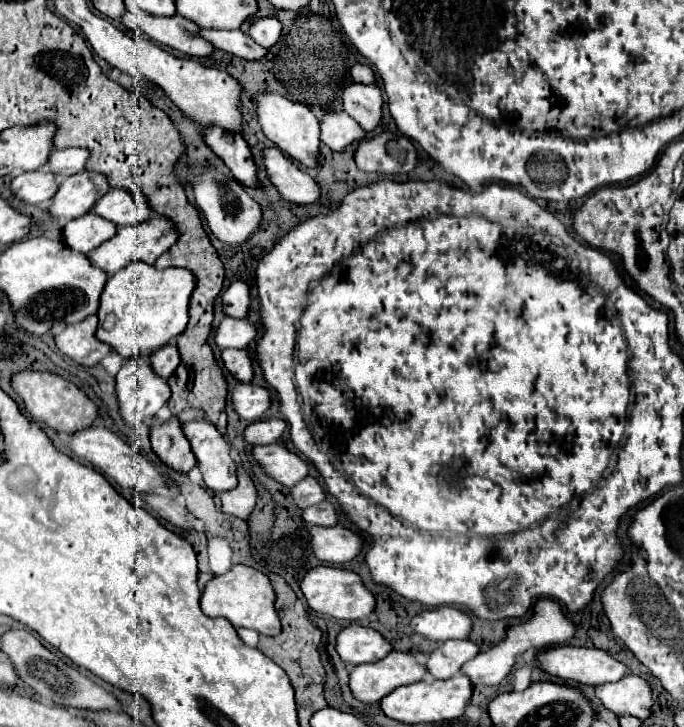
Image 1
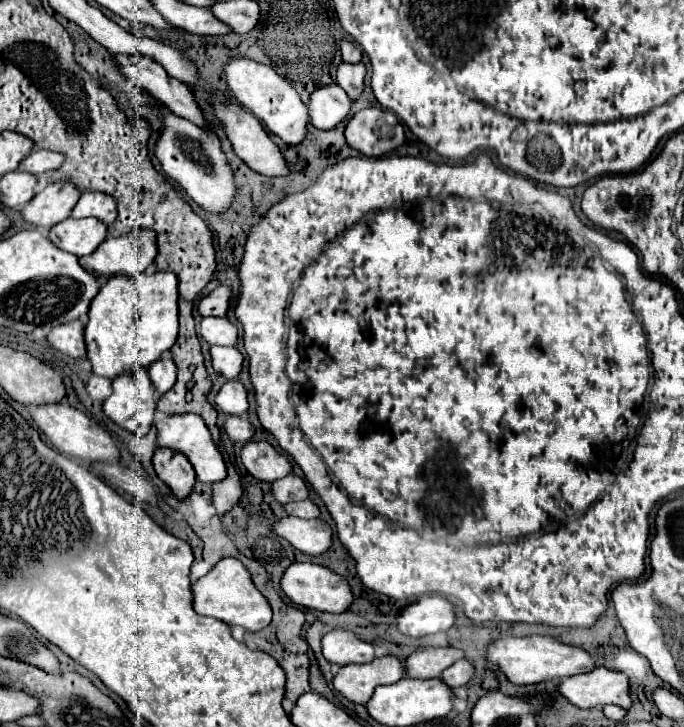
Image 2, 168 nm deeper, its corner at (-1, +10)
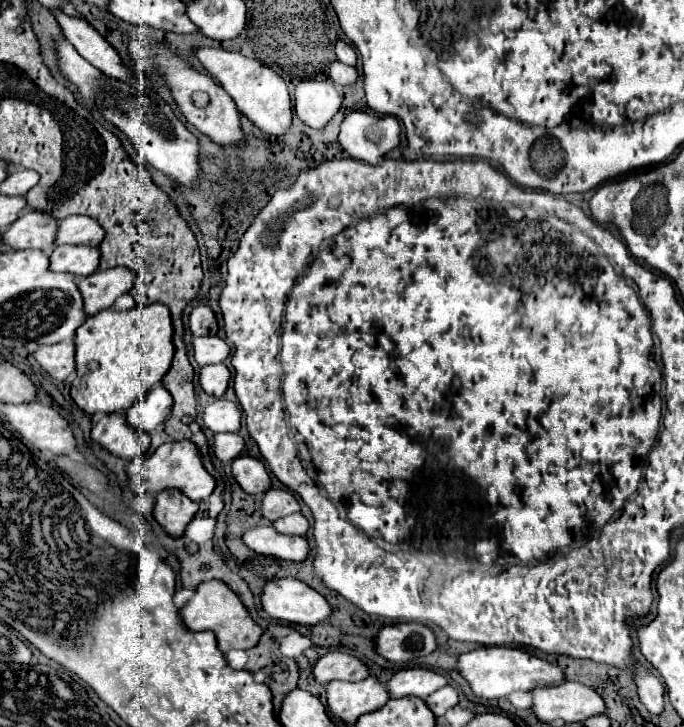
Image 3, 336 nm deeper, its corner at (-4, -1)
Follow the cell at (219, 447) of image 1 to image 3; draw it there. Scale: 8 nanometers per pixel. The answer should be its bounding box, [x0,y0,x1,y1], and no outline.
[125,442,215,502]

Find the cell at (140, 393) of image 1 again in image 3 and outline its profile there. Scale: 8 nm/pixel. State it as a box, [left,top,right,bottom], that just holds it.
[91,414,141,460]

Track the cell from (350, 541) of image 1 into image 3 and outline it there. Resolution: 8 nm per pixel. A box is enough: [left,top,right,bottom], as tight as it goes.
[241,526,309,560]

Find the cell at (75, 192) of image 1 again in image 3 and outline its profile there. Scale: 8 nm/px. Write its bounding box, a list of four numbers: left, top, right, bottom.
[1,212,57,250]

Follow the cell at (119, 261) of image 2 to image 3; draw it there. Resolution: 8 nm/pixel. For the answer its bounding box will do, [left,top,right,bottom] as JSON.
[77,268,135,316]

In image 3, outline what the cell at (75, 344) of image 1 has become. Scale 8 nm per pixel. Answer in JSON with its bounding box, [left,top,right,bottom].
[33,342,75,384]

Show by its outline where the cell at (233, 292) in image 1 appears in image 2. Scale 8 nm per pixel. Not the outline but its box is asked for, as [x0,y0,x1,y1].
[198,285,232,317]

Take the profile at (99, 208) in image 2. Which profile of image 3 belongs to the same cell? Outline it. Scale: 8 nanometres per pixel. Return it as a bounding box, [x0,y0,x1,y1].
[55,216,103,246]

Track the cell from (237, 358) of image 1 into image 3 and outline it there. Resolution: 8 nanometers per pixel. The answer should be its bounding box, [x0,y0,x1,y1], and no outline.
[199,364,229,398]

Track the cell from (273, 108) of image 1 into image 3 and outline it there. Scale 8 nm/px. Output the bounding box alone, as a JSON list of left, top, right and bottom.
[195,48,293,136]

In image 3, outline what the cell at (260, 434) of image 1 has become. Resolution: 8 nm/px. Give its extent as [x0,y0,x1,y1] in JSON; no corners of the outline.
[213,434,243,462]

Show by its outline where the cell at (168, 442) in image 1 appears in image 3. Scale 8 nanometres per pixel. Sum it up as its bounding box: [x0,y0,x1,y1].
[153,490,197,538]

